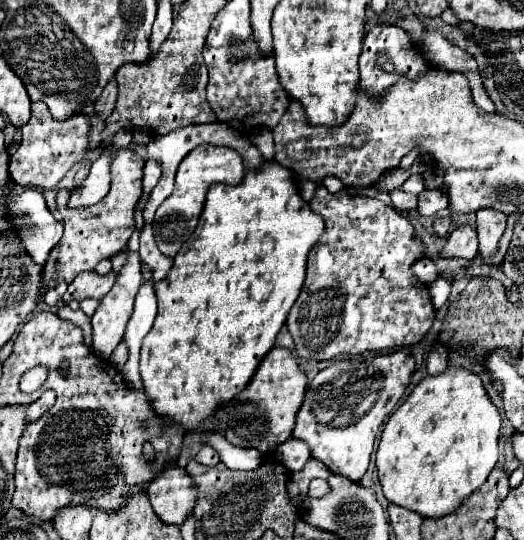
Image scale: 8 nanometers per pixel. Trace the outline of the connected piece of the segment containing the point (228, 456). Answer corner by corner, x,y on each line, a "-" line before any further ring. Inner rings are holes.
200,431
200,441
214,447
220,455
220,461
228,467
228,469
256,469
260,465
260,457
262,453
256,449
242,449
236,447
232,443
228,443
224,439
222,433
214,433
214,431

